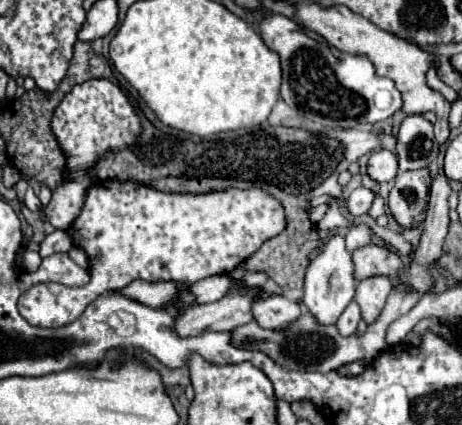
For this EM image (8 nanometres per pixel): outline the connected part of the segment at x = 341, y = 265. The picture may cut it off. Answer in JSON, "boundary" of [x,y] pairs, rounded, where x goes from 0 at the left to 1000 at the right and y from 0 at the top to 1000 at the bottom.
{"boundary":[[[725,551],[699,584],[695,593],[673,612],[665,645],[660,645],[660,696],[656,715],[665,729],[677,739],[677,748],[699,762],[725,762],[742,729],[755,720],[755,711],[768,696],[768,654],[764,654],[764,616],[760,616],[760,593],[747,584],[747,565]]]}

